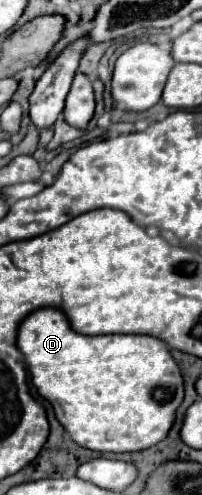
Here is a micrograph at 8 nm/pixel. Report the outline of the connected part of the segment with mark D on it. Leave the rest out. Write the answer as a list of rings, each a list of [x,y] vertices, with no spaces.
[[[42,307],[24,317],[16,343],[36,391],[54,407],[56,419],[80,447],[100,453],[142,451],[168,435],[176,409],[184,399],[184,387],[180,369],[160,339],[148,335],[80,335],[70,327],[64,311]]]

